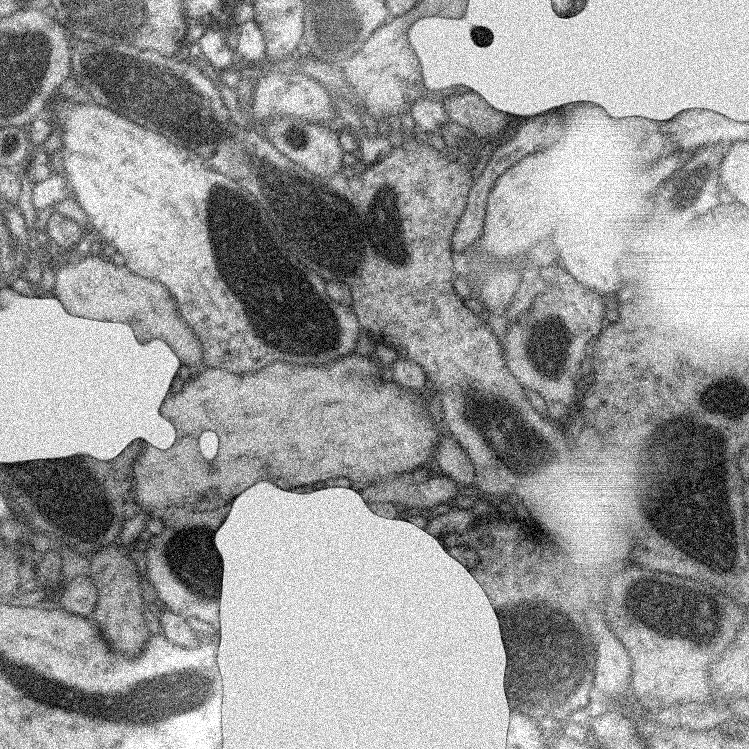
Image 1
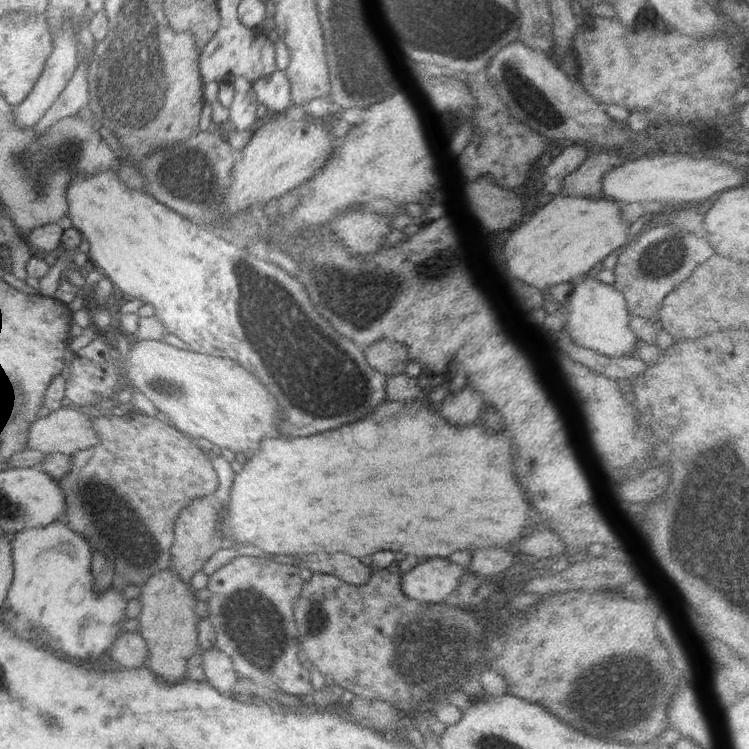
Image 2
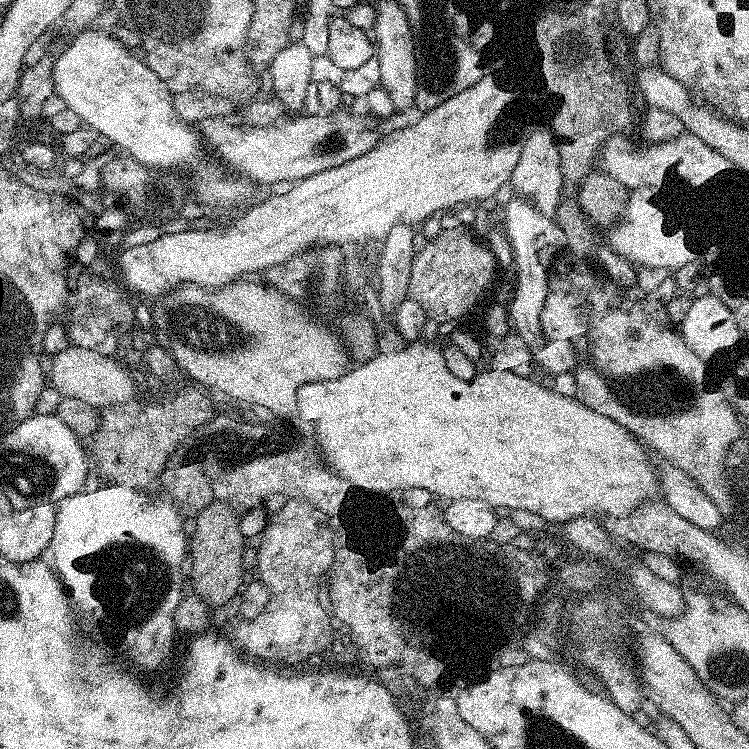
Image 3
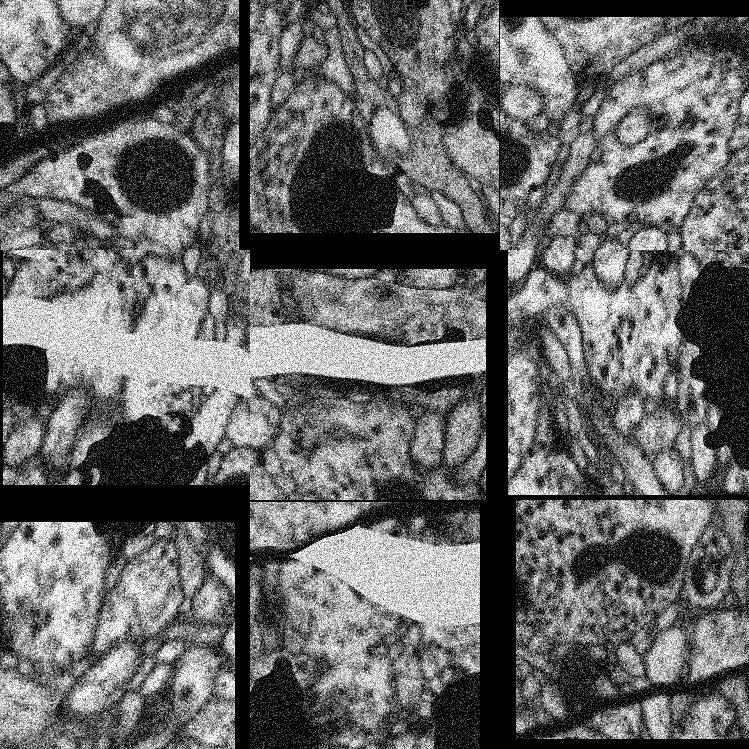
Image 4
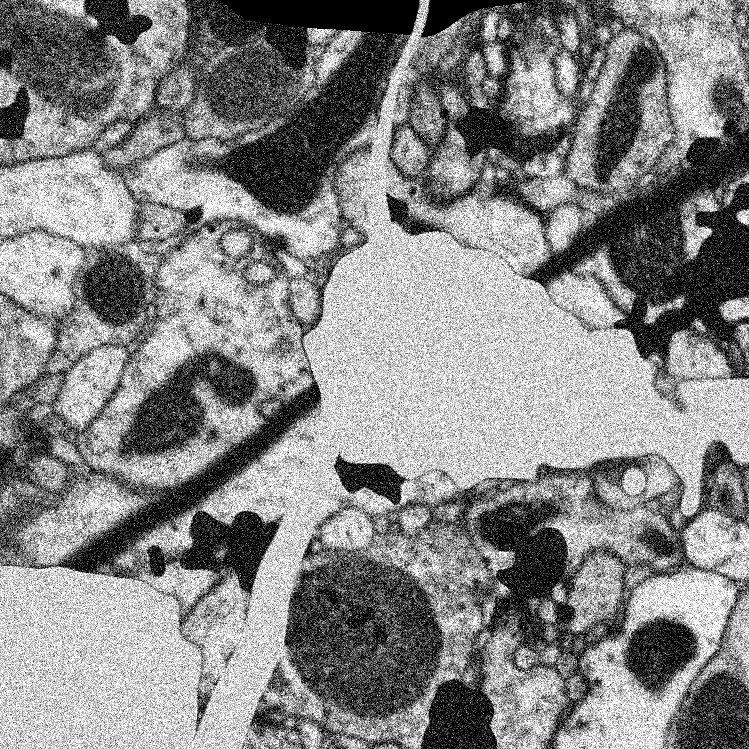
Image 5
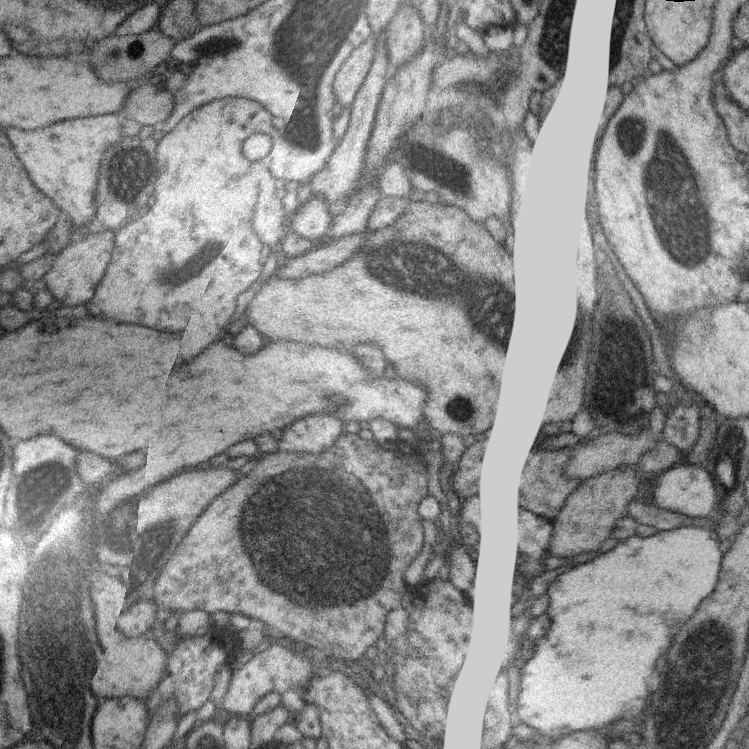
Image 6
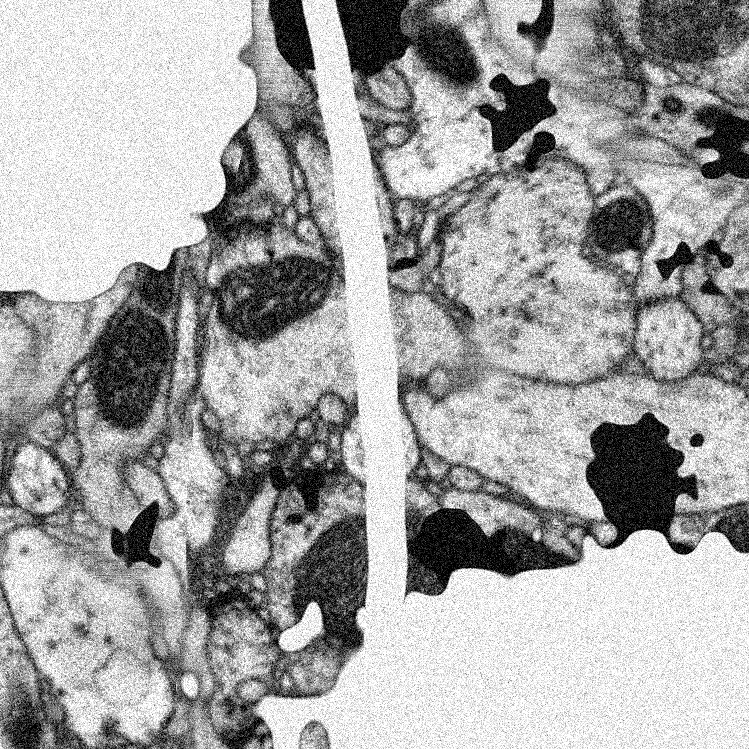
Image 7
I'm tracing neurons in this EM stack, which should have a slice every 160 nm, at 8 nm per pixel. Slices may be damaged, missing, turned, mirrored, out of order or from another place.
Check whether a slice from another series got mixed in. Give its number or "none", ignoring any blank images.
4

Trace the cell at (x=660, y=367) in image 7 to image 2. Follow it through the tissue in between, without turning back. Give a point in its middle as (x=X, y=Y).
(x=600, y=318)

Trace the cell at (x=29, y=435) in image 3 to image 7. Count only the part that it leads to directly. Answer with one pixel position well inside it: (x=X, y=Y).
(x=36, y=480)

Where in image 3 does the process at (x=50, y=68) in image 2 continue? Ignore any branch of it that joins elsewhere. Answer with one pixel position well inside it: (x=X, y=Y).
(x=42, y=3)

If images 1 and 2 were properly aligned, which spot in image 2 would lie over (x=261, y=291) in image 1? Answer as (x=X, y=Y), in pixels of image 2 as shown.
(x=298, y=363)

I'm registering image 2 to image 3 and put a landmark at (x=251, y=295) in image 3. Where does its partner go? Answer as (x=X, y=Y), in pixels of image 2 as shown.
(x=221, y=361)

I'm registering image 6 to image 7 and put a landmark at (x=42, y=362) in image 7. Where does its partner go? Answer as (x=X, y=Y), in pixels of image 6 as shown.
(x=702, y=374)

